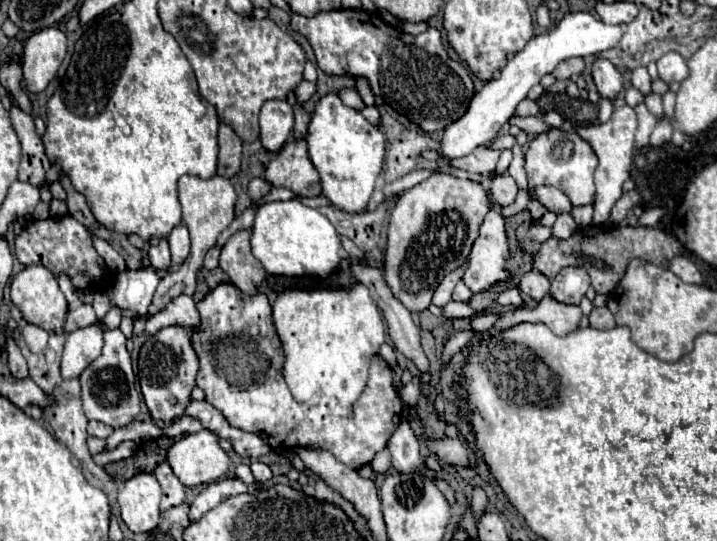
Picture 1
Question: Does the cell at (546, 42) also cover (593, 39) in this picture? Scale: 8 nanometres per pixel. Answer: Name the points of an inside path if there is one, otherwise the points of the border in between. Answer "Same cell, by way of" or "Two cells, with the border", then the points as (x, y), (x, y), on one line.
Same cell, by way of (570, 36)

